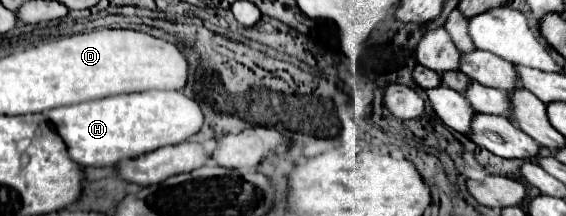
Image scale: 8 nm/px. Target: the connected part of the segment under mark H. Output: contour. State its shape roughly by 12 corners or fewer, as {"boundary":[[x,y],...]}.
{"boundary":[[177,90],[53,108],[81,166],[185,142],[203,124]]}

